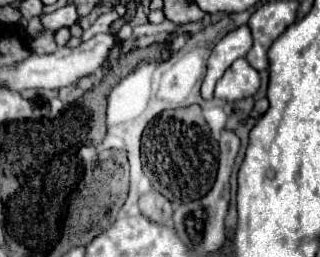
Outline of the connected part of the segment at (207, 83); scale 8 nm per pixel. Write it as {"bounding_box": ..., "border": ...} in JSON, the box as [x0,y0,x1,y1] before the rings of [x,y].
{"bounding_box":[202,24,252,100],"border":[[[242,24],[240,28],[228,32],[212,50],[208,58],[208,72],[202,82],[202,96],[204,100],[212,98],[214,86],[220,80],[220,76],[226,72],[226,68],[236,60],[246,56],[246,52],[252,48],[252,34],[248,24]]]}

